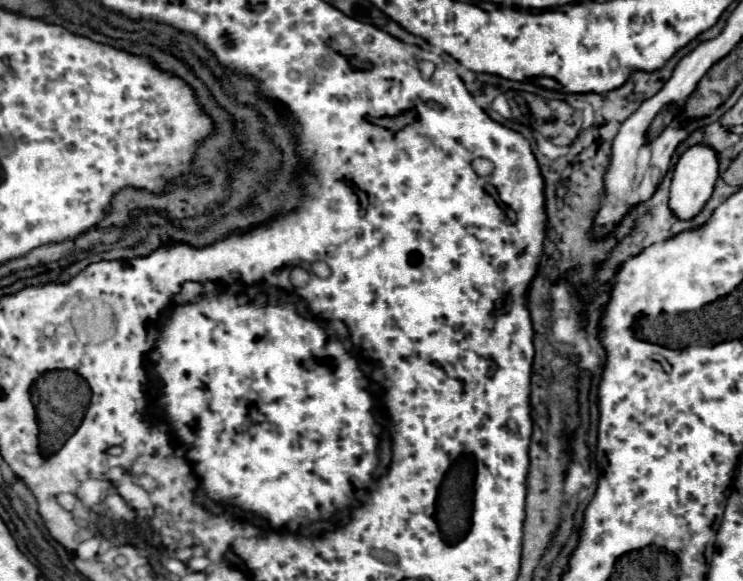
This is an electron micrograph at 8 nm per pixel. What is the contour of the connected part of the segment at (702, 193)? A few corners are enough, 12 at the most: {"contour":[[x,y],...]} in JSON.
{"contour":[[691,146],[671,180],[669,208],[695,218],[719,178],[713,148]]}

